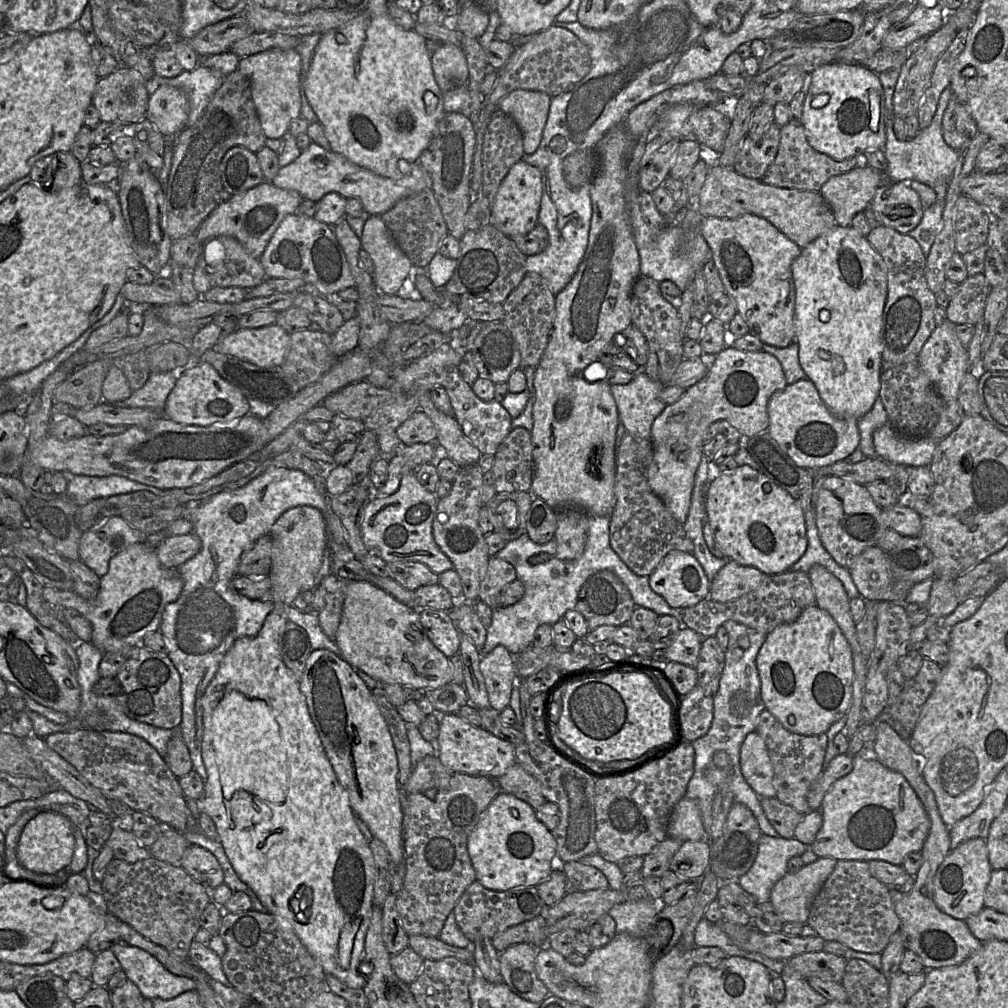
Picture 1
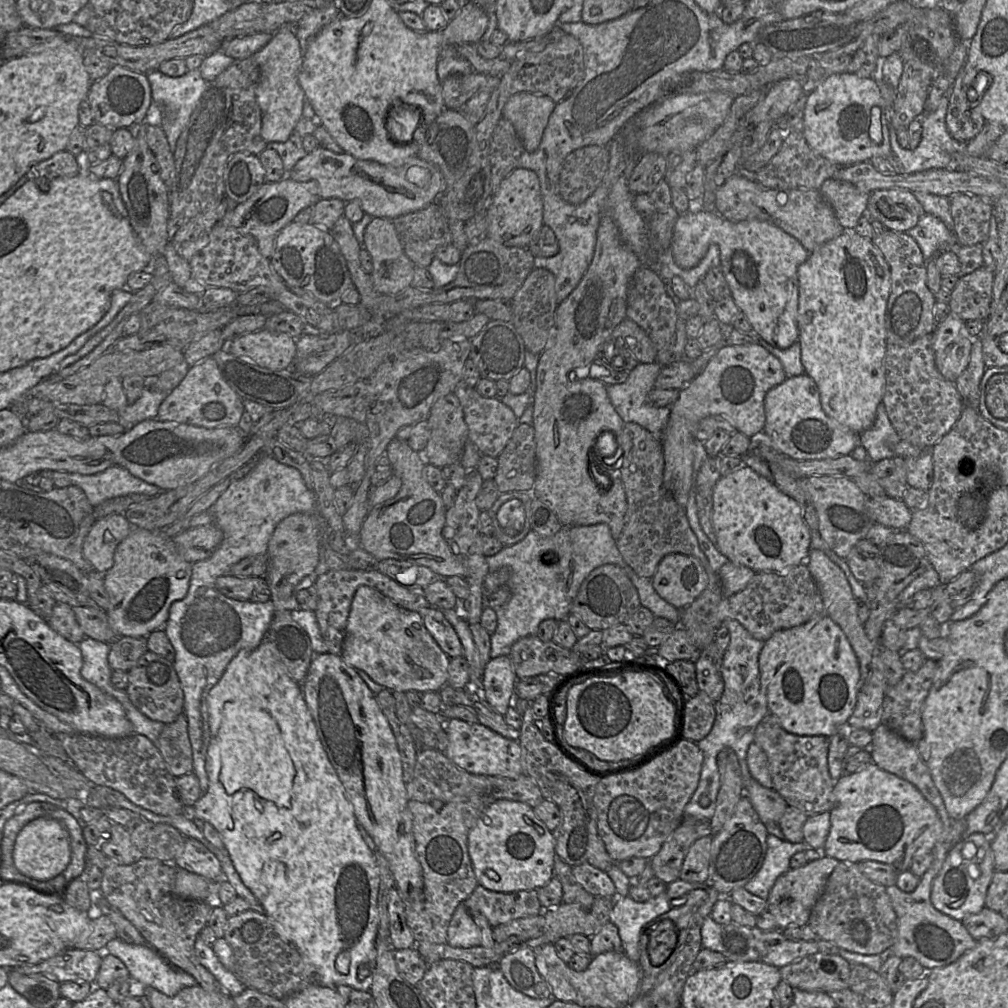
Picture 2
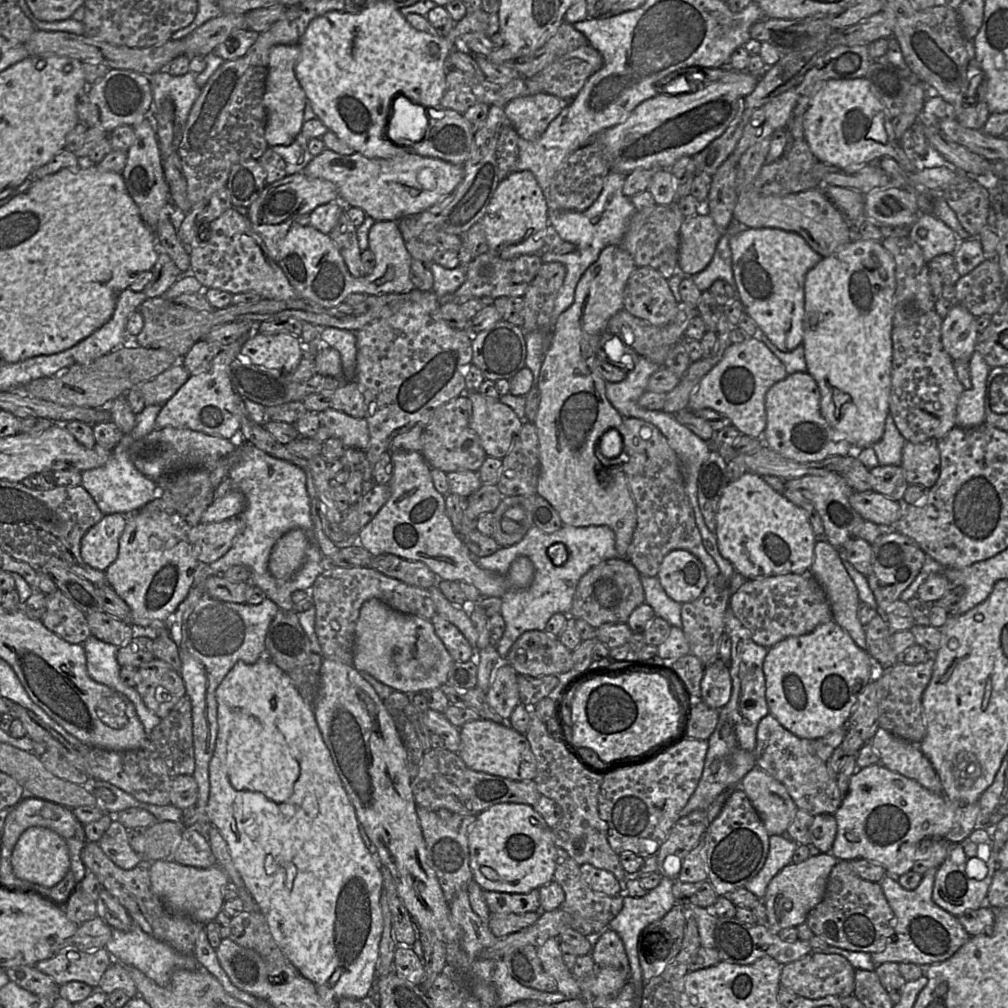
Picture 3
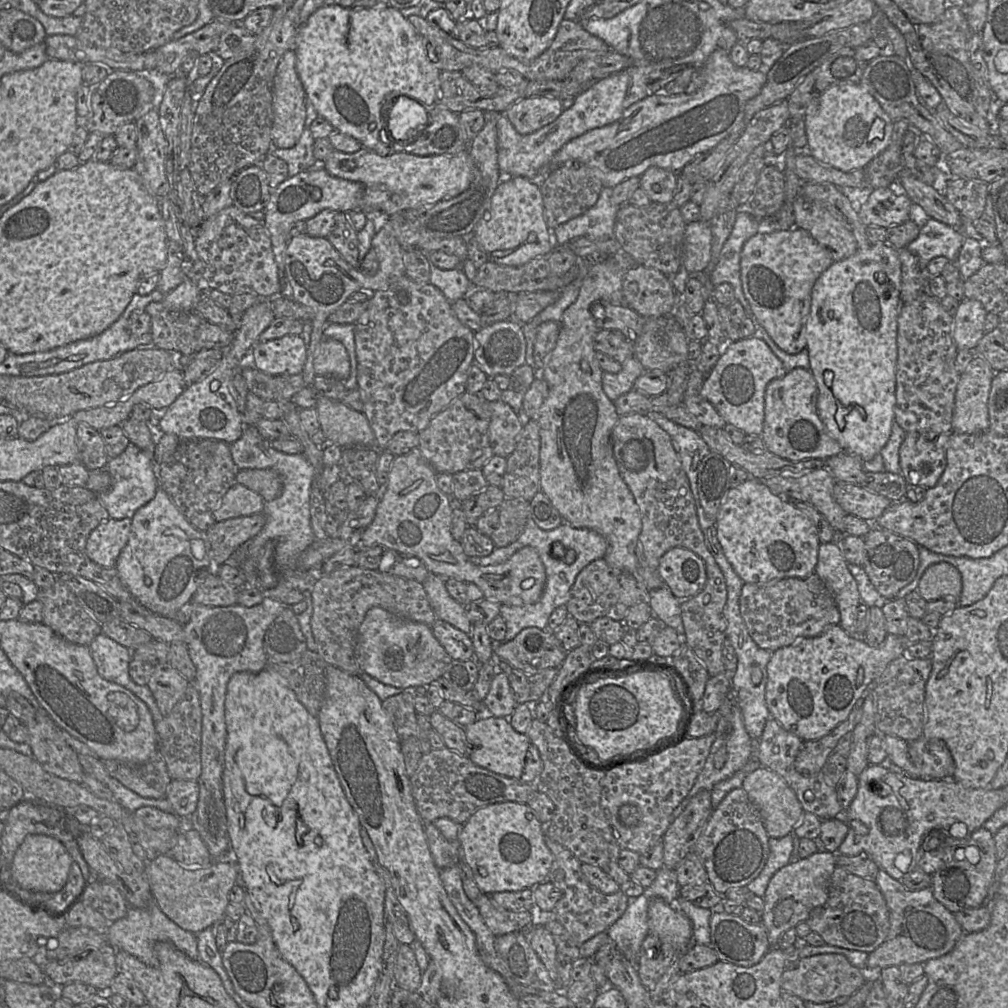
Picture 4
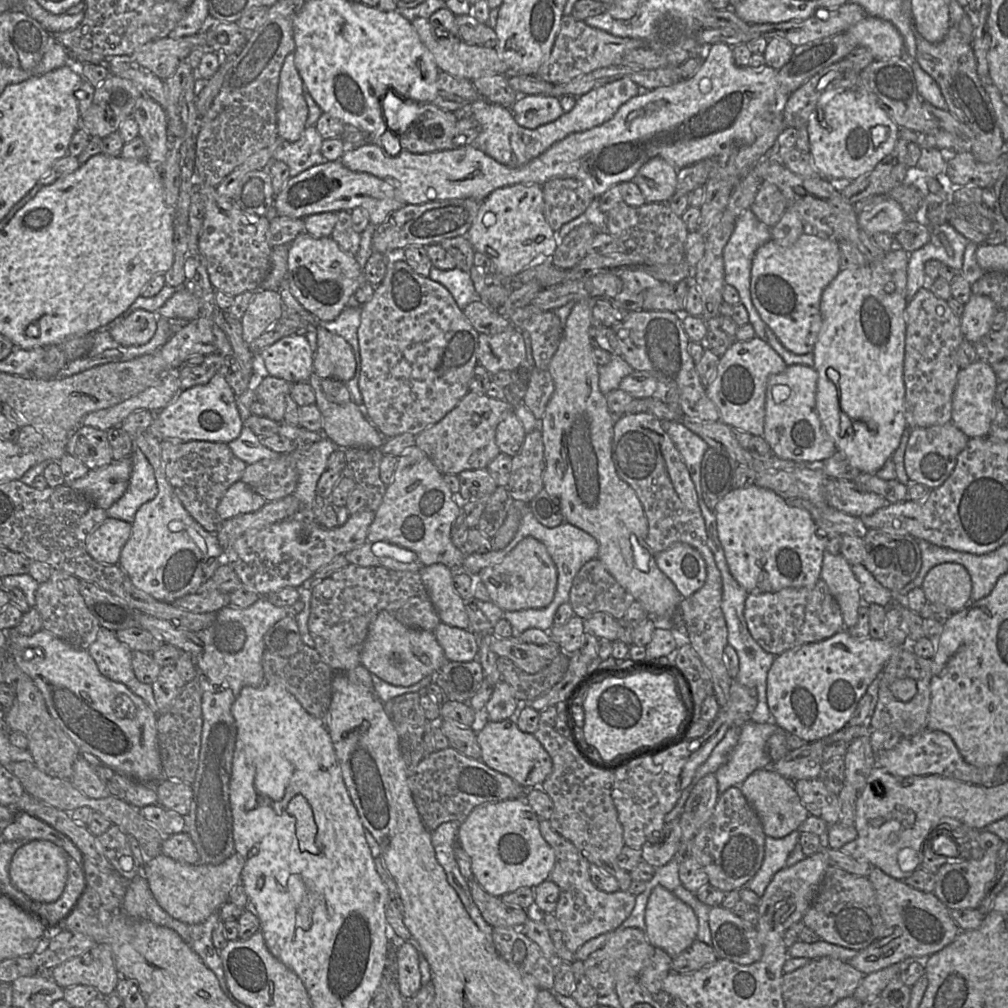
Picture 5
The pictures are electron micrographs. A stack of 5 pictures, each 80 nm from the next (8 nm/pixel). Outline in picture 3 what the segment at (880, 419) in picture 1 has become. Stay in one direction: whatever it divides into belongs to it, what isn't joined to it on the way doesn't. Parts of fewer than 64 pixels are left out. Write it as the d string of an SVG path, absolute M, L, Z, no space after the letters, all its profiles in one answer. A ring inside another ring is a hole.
M889 413L885 420L883 436L878 442L872 445L879 465L900 466L905 442L906 440L897 429L893 417Z

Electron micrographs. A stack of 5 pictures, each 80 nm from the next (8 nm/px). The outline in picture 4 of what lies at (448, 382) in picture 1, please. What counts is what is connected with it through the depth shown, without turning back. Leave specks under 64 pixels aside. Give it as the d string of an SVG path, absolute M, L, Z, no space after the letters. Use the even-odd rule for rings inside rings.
M501 400L488 402L488 436L495 456L508 458L515 450L523 425L518 414Z

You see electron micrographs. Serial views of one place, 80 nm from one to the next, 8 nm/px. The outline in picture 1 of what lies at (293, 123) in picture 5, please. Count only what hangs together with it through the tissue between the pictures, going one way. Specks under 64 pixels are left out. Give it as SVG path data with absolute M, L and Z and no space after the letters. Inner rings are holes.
M272 48L239 59L237 69L250 80L252 99L267 138L282 137L291 121L301 116L301 67L297 49Z

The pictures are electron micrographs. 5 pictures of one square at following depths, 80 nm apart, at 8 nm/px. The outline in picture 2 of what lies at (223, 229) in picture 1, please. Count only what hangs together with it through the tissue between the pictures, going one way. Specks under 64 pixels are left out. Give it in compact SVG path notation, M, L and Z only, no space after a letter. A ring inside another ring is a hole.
M285 177L277 182L266 181L249 199L228 210L221 219L221 224L252 235L257 240L260 253L270 259L279 232L293 222L302 209L315 205L321 199L318 192L319 185L315 180L297 182Z

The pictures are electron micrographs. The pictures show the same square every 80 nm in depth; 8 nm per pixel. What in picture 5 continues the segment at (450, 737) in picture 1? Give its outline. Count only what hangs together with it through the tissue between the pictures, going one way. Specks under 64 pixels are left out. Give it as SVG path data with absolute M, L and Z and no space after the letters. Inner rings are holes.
M515 717L500 722L488 721L483 728L476 732L477 742L481 748L480 760L490 768L512 778L526 789L540 787L552 771L552 760L548 752L533 734L522 732L515 723Z

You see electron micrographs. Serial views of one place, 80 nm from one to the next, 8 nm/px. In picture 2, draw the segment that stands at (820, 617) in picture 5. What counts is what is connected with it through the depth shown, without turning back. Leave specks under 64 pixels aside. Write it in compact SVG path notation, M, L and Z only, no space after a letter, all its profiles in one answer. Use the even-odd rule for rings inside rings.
M800 564L792 566L784 571L763 571L756 572L747 587L728 597L723 598L717 607L719 613L720 626L728 619L735 619L746 628L751 635L758 640L767 641L774 632L781 629L788 629L801 625L813 617L825 615L823 599L815 580L810 574L806 565Z

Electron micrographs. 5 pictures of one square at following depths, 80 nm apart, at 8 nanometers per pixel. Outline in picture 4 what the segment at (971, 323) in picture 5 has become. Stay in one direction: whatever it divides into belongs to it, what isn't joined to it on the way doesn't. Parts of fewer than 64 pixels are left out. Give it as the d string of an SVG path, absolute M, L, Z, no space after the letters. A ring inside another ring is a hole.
M964 298L954 316L953 339L958 348L974 350L985 335L984 323L988 312L981 302Z

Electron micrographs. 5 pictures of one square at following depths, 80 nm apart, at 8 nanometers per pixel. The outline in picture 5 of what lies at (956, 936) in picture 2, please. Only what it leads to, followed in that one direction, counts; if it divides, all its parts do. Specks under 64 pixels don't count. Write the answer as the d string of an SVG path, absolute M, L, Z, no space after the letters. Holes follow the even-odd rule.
M876 867L867 878L876 893L882 924L879 938L846 961L862 974L877 972L909 958L924 960L949 945L960 932L948 908L933 892L916 890L904 880L897 880Z

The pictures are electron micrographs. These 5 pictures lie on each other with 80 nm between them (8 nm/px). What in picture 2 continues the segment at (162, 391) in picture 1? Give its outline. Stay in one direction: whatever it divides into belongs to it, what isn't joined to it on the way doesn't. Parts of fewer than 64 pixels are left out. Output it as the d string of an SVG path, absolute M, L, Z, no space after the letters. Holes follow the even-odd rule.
M150 386L145 387L136 402L128 404L124 410L118 412L120 416L118 423L128 431L144 420L156 419L159 408L168 394L155 391Z

